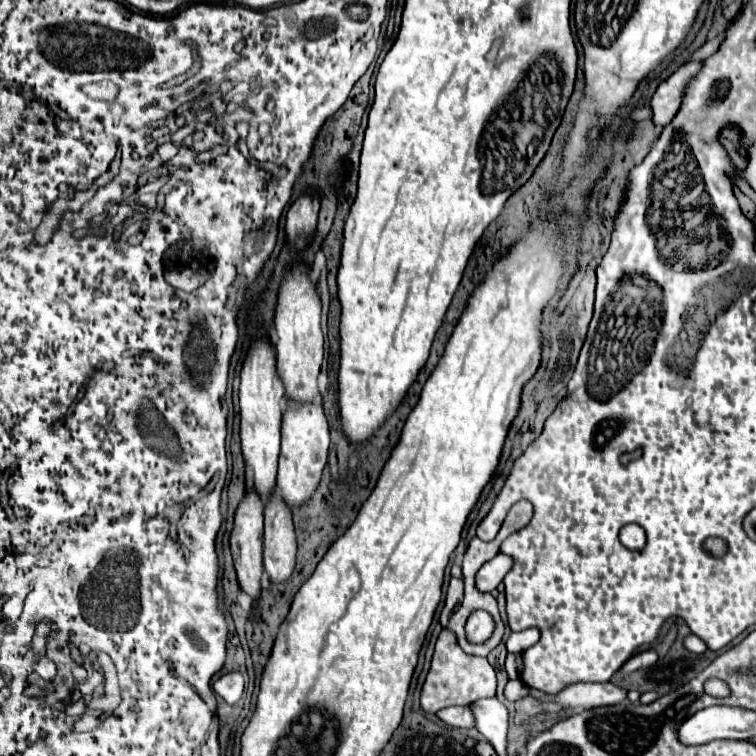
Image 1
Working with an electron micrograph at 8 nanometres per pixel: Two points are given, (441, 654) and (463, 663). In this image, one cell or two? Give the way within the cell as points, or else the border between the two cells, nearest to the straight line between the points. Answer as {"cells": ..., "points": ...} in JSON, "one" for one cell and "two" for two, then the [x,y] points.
{"cells":"one","points":[[452,657]]}

